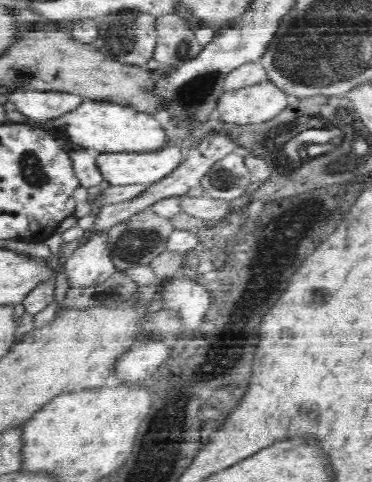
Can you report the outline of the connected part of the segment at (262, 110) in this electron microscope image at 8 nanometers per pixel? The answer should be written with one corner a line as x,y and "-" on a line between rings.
270,79
254,86
224,93
215,113
222,121
258,124
276,118
288,108
290,95

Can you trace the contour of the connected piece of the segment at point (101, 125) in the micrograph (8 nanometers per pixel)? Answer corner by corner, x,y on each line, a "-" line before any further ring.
82,99
80,104
54,118
34,120
32,117
16,110
8,112
8,123
40,126
49,132
62,132
75,145
94,149
99,153
120,151
154,150
165,141
163,126
152,115
122,106
113,102
97,99

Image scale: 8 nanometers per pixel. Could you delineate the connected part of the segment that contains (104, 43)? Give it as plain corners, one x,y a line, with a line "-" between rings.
132,11
105,14
98,19
100,34
98,40
95,40
93,44
100,52
112,54
107,57
117,58
118,61
129,65
144,67
152,60
152,54
157,46
156,22
157,17
150,12

